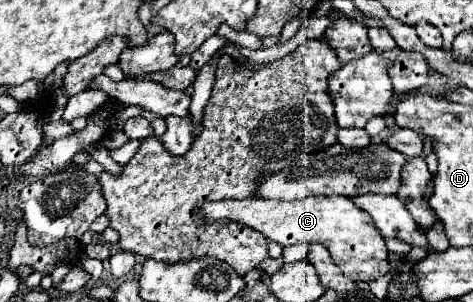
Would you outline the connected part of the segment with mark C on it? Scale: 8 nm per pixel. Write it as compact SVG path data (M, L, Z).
M252 196L244 200L206 202L202 210L206 218L212 220L226 218L226 220L246 224L282 246L300 244L300 242L324 244L332 254L332 260L354 282L358 280L370 282L390 272L386 240L382 238L382 234L378 234L378 228L370 220L370 214L366 214L366 210L358 208L346 196L308 196L304 200L294 200L294 202L266 200L266 198Z

